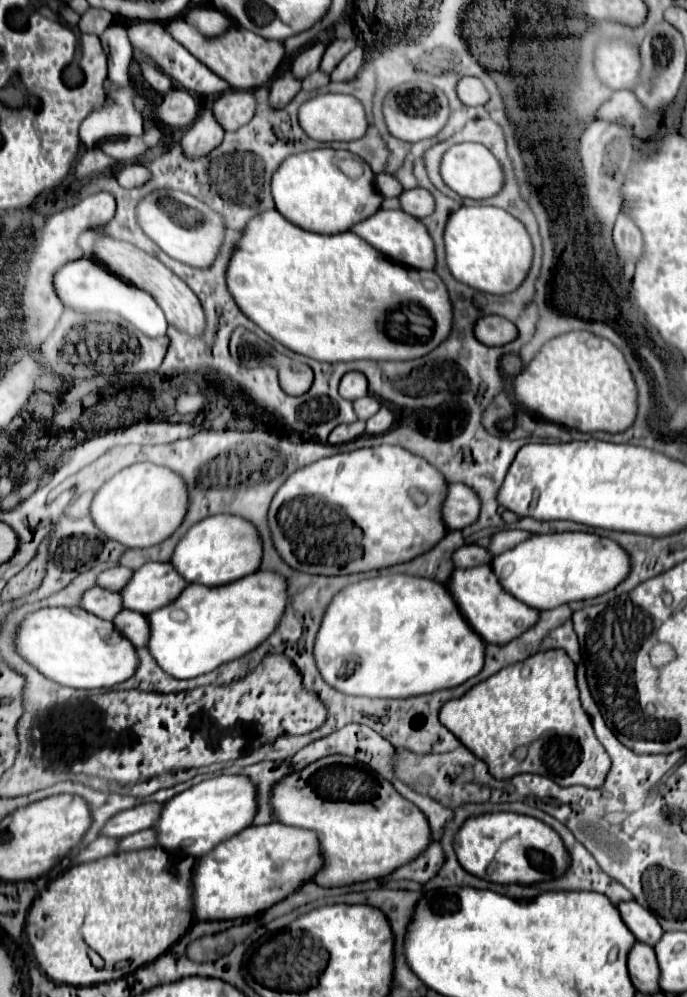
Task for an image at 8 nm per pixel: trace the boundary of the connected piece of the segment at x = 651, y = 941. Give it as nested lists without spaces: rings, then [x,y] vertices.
[[[622,901],[616,905],[616,909],[620,911],[622,921],[626,923],[626,927],[634,933],[634,937],[642,943],[648,945],[656,945],[656,941],[662,937],[662,927],[658,925],[656,917],[652,913],[648,913],[648,909],[644,909],[640,903],[632,901]]]

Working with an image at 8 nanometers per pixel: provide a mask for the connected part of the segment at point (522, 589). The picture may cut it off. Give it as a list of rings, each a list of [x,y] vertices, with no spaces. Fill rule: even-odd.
[[[540,533],[496,555],[492,559],[492,569],[500,585],[512,597],[528,607],[544,611],[562,603],[598,597],[614,589],[628,575],[630,559],[618,543],[594,533]]]

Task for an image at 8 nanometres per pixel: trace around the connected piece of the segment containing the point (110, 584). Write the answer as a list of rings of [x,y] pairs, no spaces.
[[[112,567],[112,569],[106,569],[98,575],[96,579],[96,585],[102,587],[102,589],[108,589],[108,591],[120,591],[128,579],[132,577],[132,569],[128,567]]]

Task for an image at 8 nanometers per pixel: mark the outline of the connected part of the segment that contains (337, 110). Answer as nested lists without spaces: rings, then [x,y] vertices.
[[[324,93],[308,99],[298,109],[298,121],[300,127],[308,133],[308,137],[316,141],[352,141],[360,139],[368,127],[366,115],[362,109],[362,103],[356,97],[350,95],[338,95],[338,93]]]

